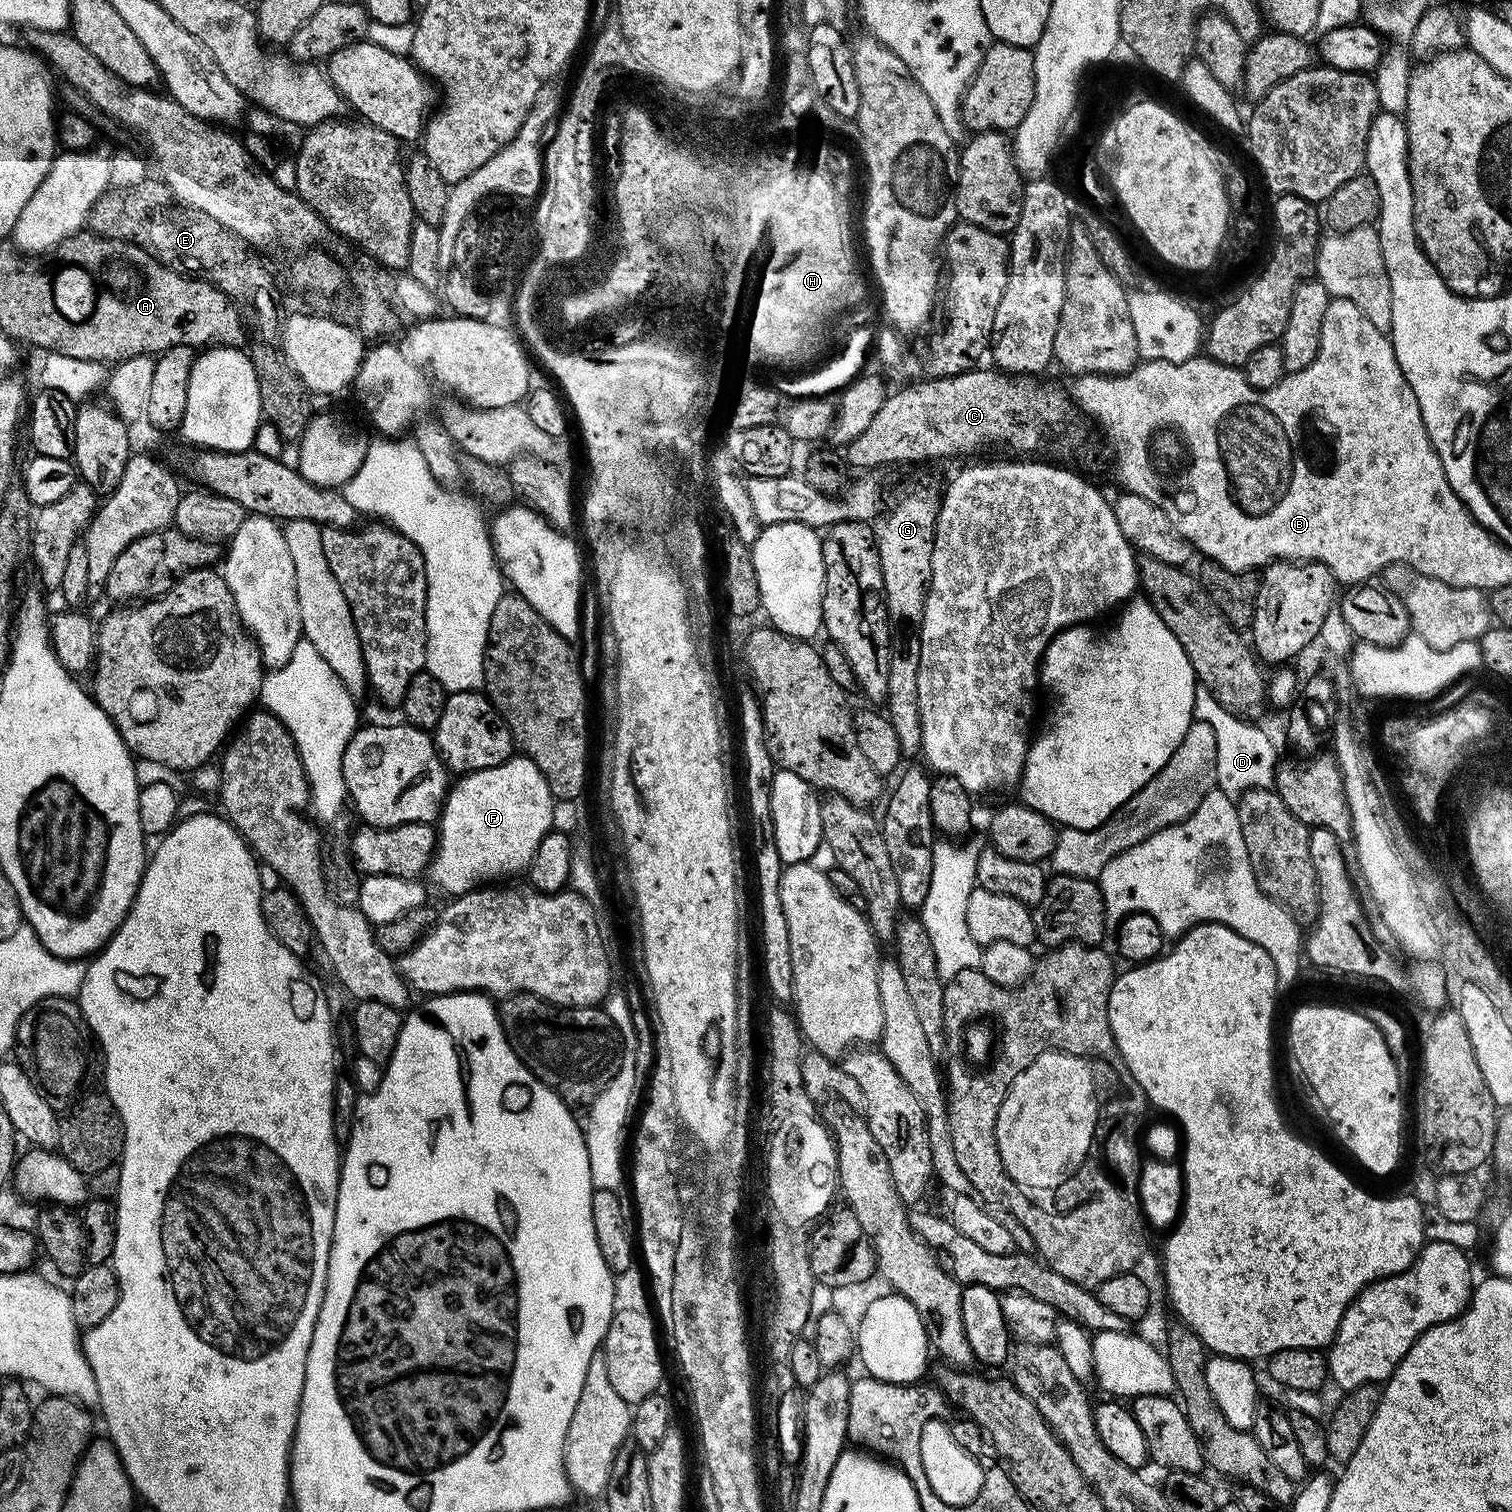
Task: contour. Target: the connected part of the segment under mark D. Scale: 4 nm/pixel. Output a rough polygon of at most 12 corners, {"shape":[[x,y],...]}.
{"shape":[[1202,686],[1194,716],[1214,730],[1216,788],[1235,802],[1272,788],[1271,738]]}

